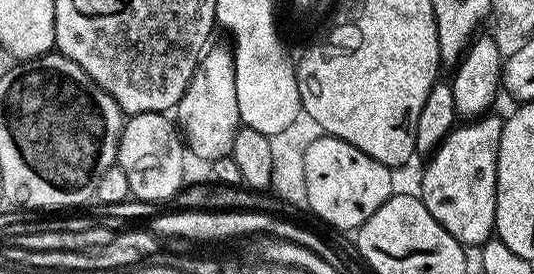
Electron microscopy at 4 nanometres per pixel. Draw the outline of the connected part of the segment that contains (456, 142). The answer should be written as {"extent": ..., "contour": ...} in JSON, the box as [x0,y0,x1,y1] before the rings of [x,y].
{"extent":[421,112,504,248],"contour":[[[491,112],[468,122],[471,122],[468,126],[456,125],[439,143],[439,149],[430,155],[431,163],[423,170],[421,197],[433,220],[437,220],[445,232],[453,235],[464,247],[478,248],[492,237],[495,229],[497,152],[504,119]]]}

